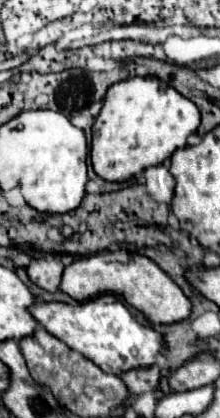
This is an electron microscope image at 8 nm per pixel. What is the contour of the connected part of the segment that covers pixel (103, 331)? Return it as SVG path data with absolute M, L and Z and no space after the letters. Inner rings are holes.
M99 295L91 301L85 303L77 303L77 305L69 305L69 303L33 303L27 309L35 321L39 325L43 325L53 337L57 337L59 341L63 341L67 347L71 347L73 351L81 353L83 357L87 357L89 361L93 361L97 367L101 367L105 373L113 373L113 375L121 375L123 371L135 369L135 367L145 367L145 365L153 365L157 361L157 357L163 351L163 335L159 335L157 331L151 331L147 327L143 327L141 323L137 323L133 319L133 315L127 311L127 307L119 301L117 295Z

